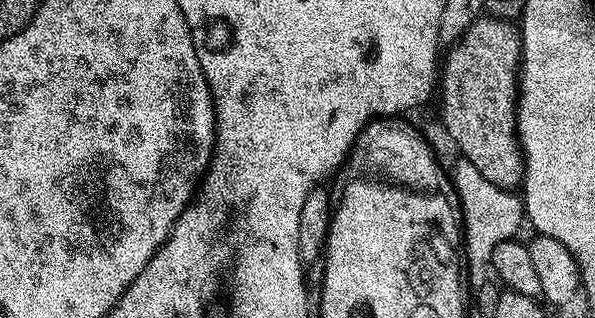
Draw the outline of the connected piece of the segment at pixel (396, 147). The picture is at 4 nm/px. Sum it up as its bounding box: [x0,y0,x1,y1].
[337,117,440,202]

